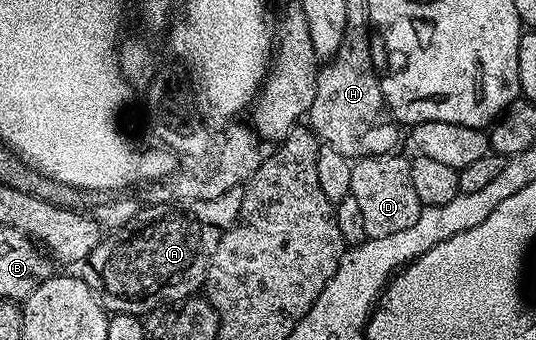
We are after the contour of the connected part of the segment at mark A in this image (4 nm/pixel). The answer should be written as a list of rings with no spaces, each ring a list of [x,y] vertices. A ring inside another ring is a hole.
[[[236,188],[224,191],[220,199],[211,201],[183,205],[146,205],[125,228],[103,236],[97,247],[90,252],[88,266],[94,272],[98,299],[107,314],[145,315],[158,305],[175,303],[174,301],[182,303],[195,296],[203,288],[206,269],[210,266],[210,260],[223,233],[237,222],[238,212],[242,209],[242,195],[243,190]]]

